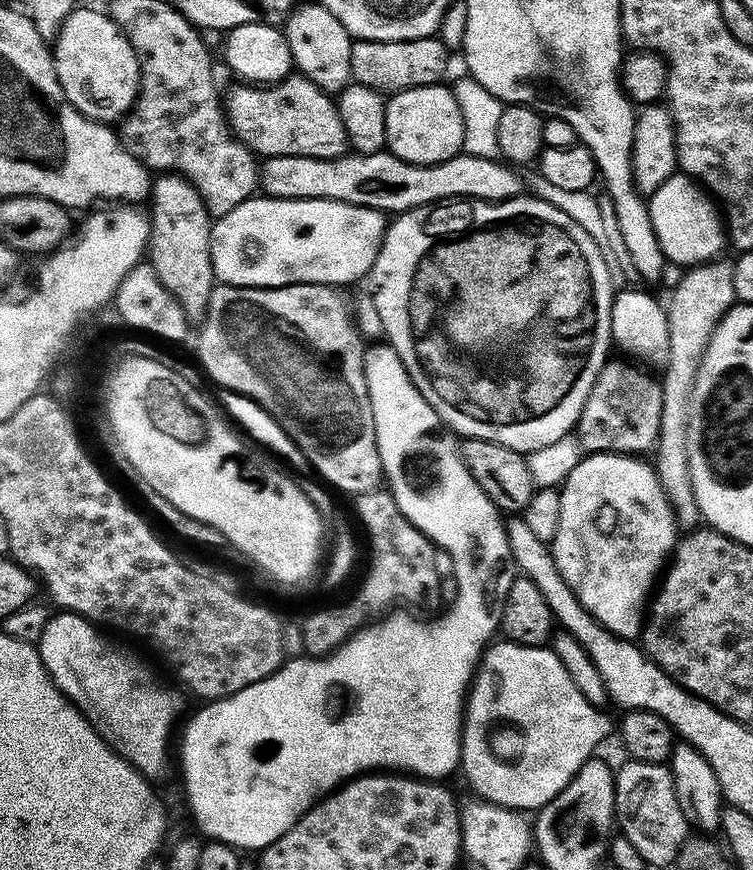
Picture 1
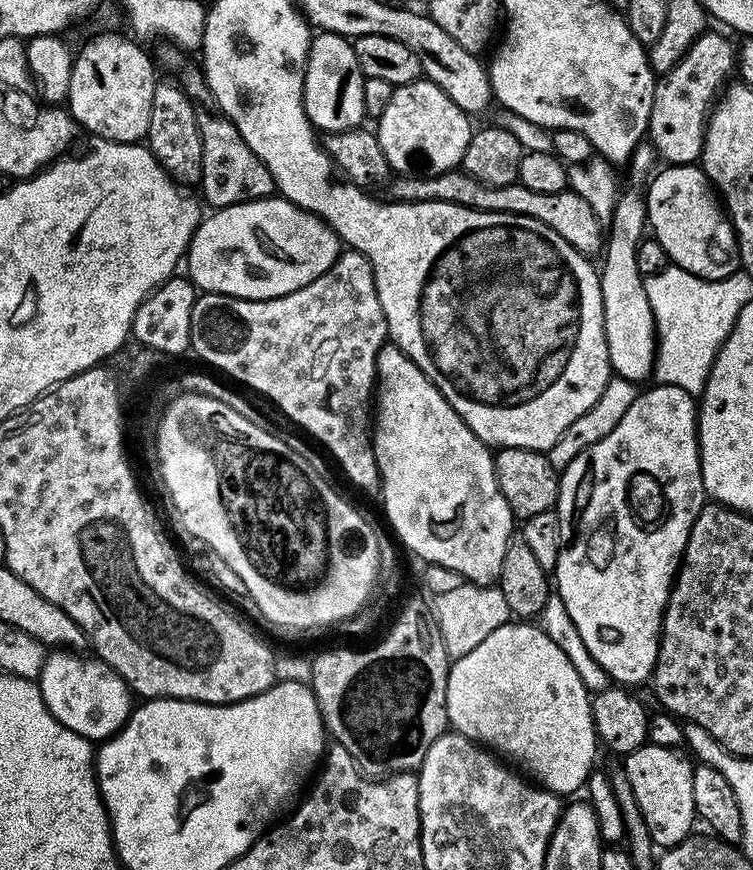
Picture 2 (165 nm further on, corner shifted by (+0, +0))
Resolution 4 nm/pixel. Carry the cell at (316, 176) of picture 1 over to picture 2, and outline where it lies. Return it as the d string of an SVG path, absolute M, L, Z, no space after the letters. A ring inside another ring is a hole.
M463 170L443 172L437 176L400 174L395 179L397 180L392 184L392 192L397 201L445 200L467 208L480 208L483 212L509 212L538 218L538 222L546 222L546 226L558 230L558 234L562 234L562 238L566 238L566 242L570 242L570 246L577 248L584 256L595 257L595 252L600 248L601 222L594 216L594 211L590 210L589 203L571 190L550 194L547 190L540 189L539 192L536 186L519 182L495 187L476 180Z

